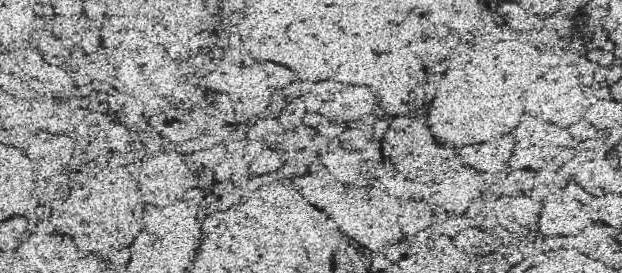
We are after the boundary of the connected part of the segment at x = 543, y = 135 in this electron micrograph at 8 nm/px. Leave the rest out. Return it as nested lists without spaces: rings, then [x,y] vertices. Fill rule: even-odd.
[[[524,114],[514,130],[516,146],[510,156],[510,168],[540,170],[550,158],[568,148],[570,136],[566,128],[546,122],[542,118]]]

